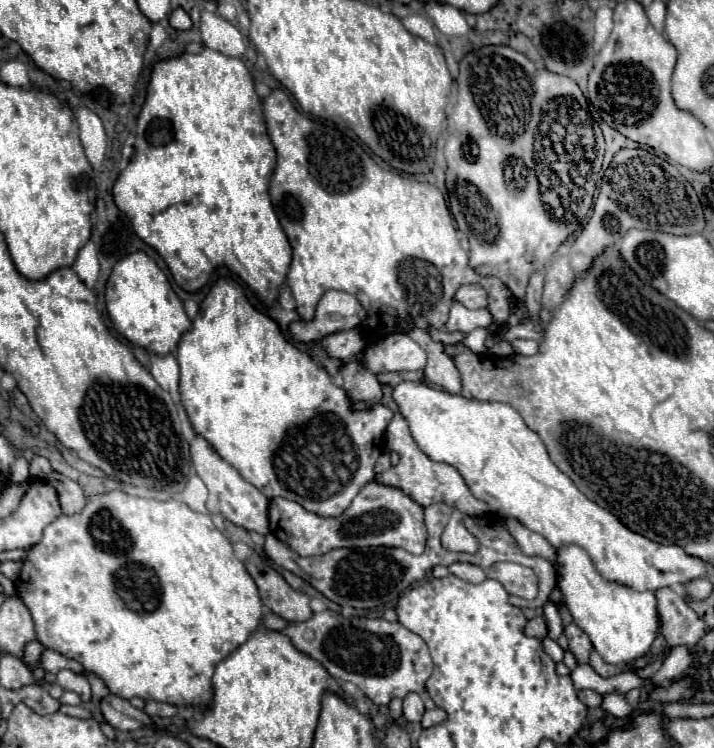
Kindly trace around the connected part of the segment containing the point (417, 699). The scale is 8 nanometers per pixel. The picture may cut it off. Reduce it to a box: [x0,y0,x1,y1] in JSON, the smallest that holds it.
[403,693,425,723]

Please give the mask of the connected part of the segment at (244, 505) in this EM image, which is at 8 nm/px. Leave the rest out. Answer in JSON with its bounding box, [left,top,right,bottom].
[191,435,269,535]

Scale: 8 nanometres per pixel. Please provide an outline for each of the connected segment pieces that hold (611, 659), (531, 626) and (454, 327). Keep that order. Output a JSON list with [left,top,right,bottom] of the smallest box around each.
[[557,545,659,667],[525,617,547,639],[445,303,493,333]]

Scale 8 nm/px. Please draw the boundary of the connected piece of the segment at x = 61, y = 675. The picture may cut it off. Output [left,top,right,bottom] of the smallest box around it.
[57,669,91,703]

